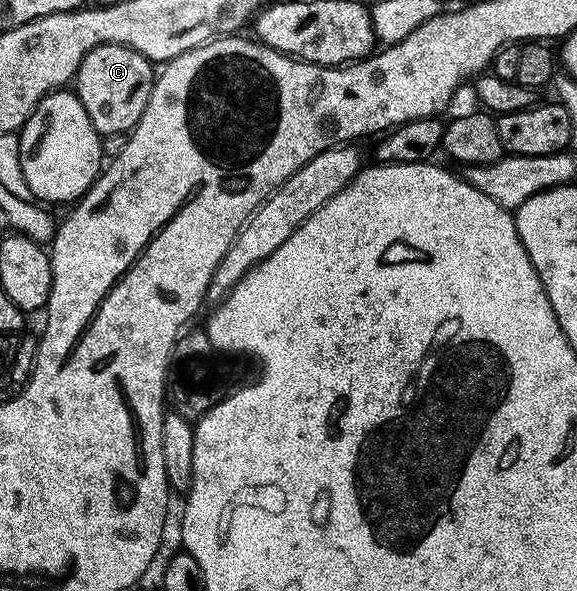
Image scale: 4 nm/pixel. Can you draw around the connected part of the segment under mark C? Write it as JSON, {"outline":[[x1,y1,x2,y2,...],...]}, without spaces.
{"outline":[[107,43,90,49,90,53,82,57,82,65,78,65,76,70,74,90,82,101,82,109,86,109,86,117,90,117,101,137,124,137,138,125,150,101,153,82,154,64,151,59,142,57,142,53,126,45]]}

